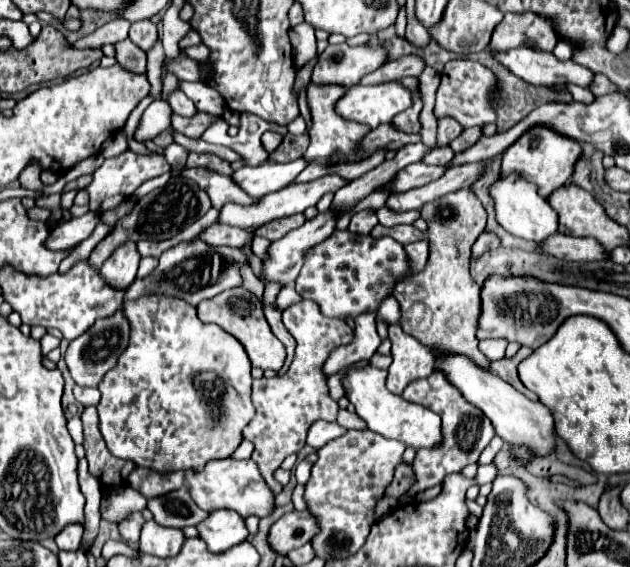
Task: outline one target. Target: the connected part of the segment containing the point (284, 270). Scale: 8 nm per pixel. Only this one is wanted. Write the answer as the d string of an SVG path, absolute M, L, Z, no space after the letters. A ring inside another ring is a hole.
M333 212L317 214L313 220L307 220L301 228L291 230L281 240L271 242L269 246L269 260L265 260L263 276L267 280L277 280L283 286L295 282L301 266L305 250L313 248L315 244L323 242L335 230L335 216Z

